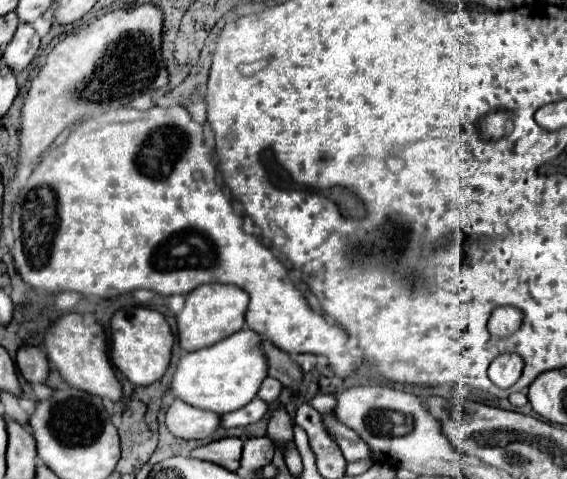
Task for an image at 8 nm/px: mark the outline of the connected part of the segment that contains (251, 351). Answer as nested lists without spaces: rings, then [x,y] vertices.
[[[241,330],[209,348],[183,354],[171,380],[171,392],[179,400],[219,416],[245,406],[257,396],[257,388],[267,376],[267,364],[259,342],[259,334],[253,330]]]

